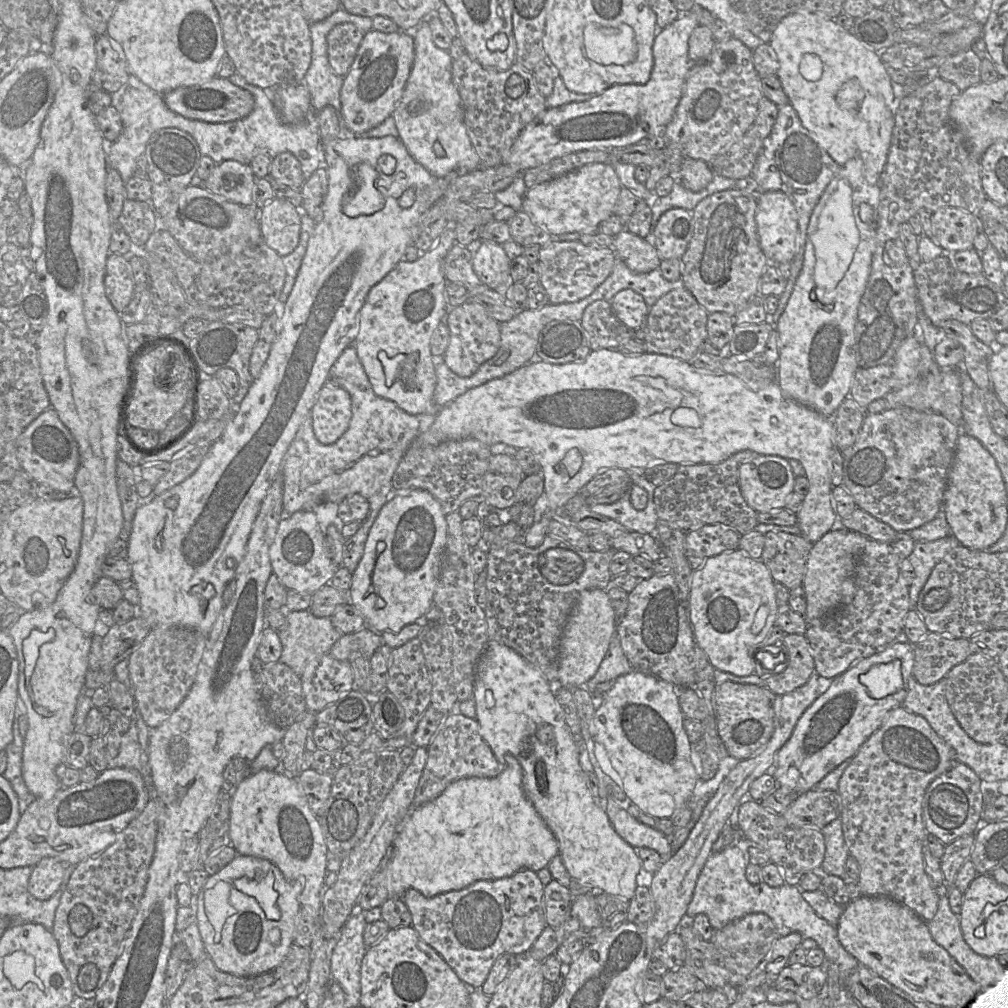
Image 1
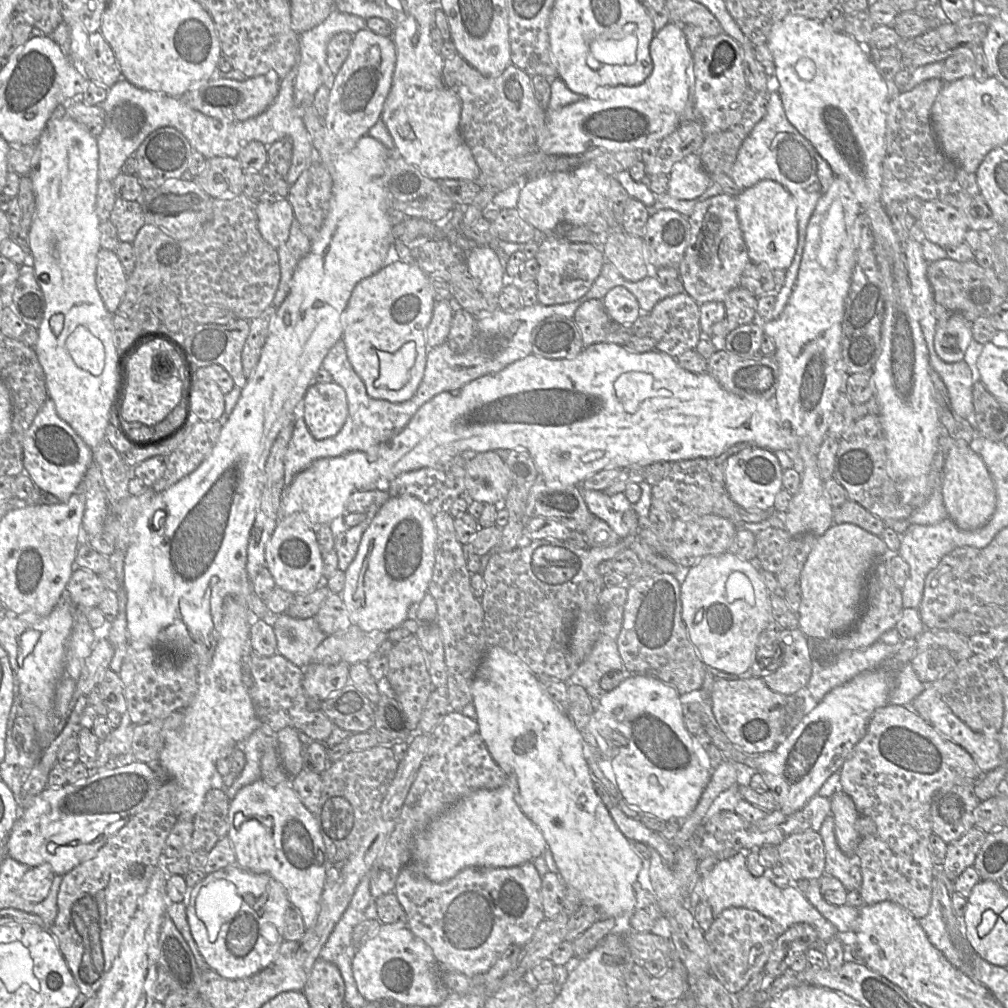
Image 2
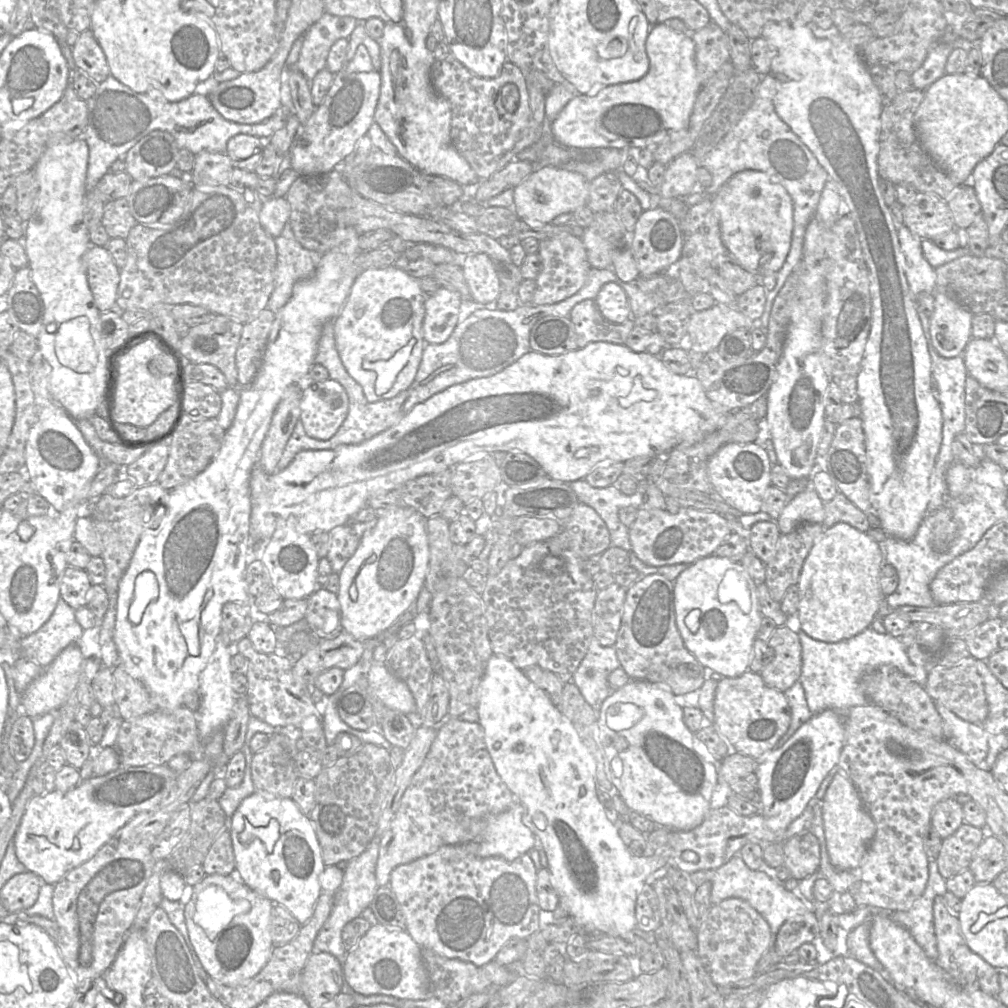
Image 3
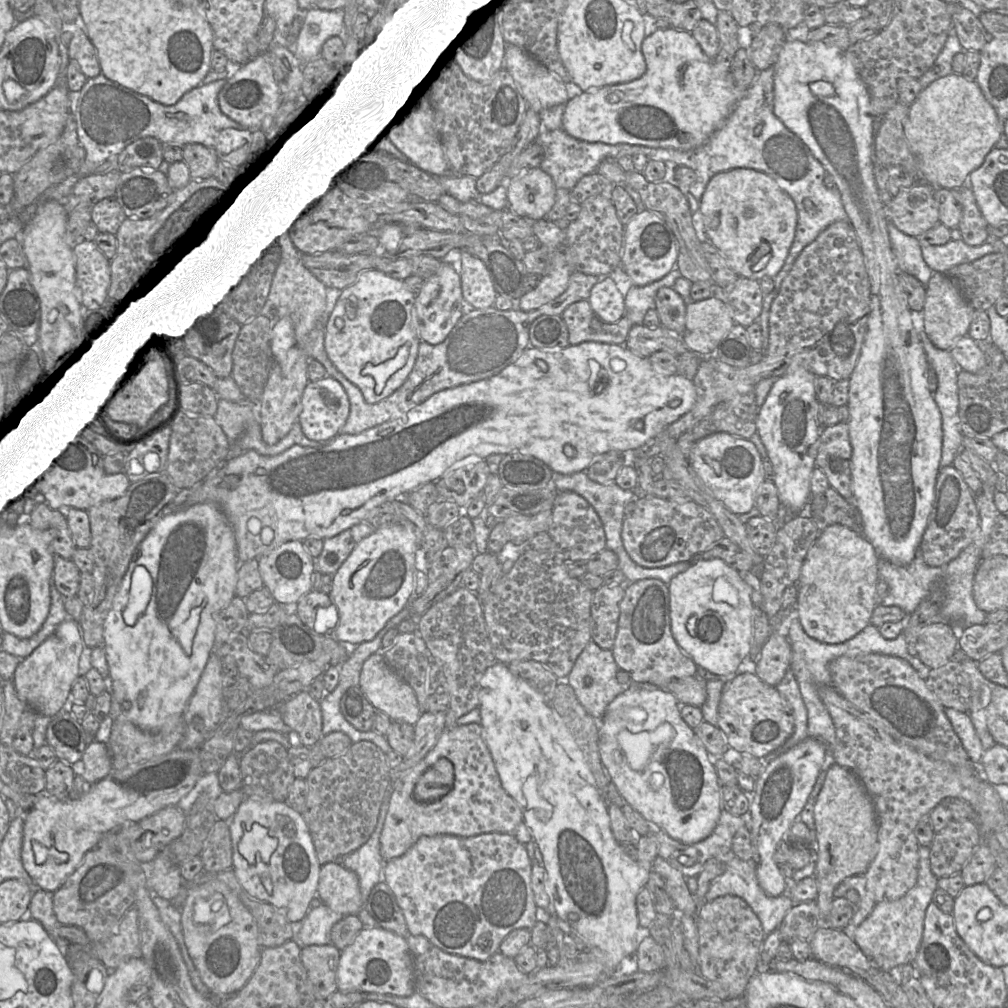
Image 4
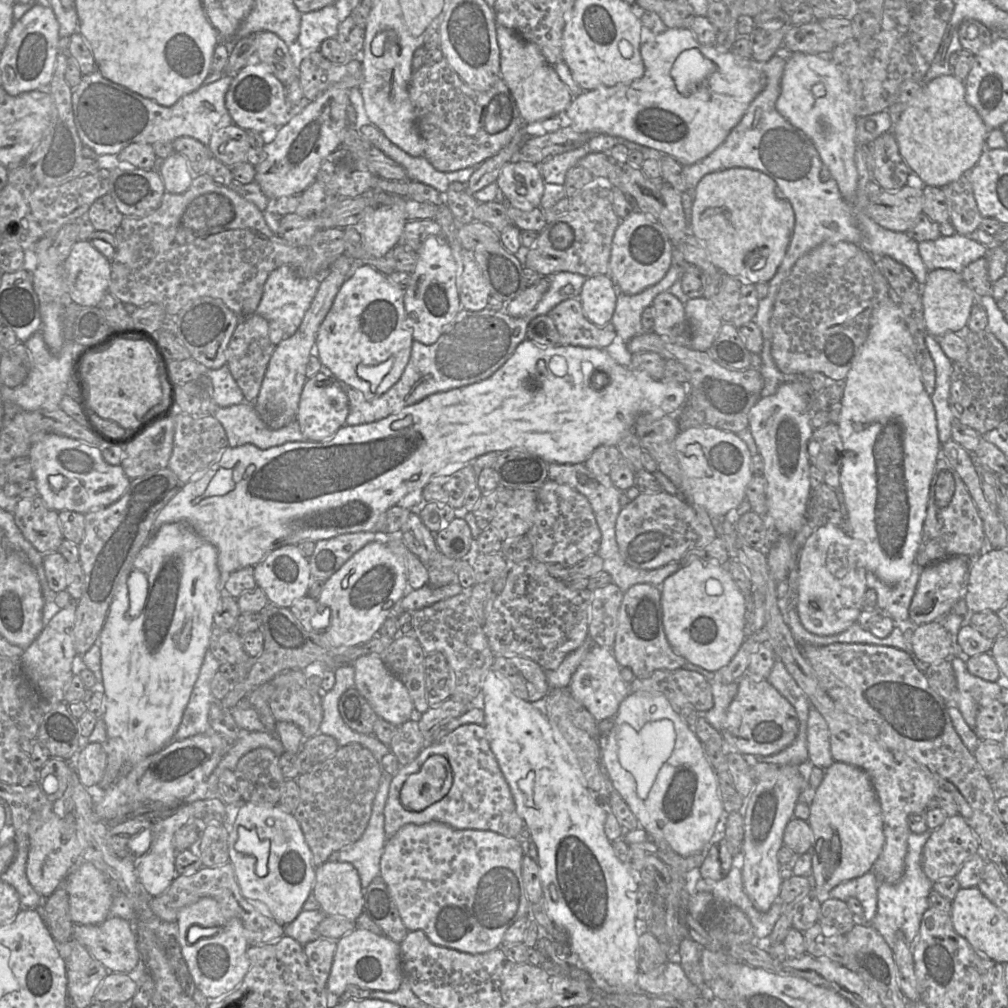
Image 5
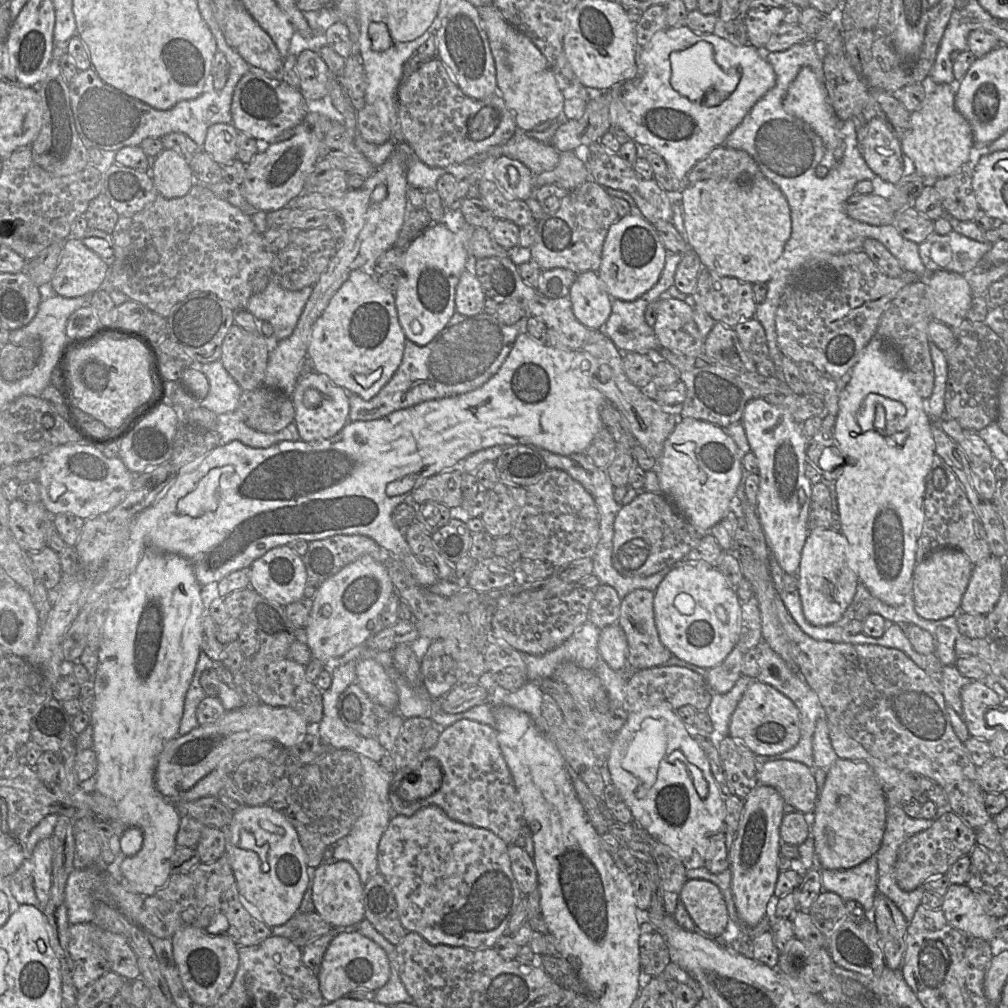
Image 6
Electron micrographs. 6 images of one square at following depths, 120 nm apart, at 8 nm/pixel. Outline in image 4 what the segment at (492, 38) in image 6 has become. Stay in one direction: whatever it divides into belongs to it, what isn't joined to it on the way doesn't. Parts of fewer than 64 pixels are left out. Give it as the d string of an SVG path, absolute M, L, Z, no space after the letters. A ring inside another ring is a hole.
M506 44L503 68L511 74L519 87L522 96L527 102L527 109L531 108L540 114L547 108L566 104L570 100L564 82L520 47Z

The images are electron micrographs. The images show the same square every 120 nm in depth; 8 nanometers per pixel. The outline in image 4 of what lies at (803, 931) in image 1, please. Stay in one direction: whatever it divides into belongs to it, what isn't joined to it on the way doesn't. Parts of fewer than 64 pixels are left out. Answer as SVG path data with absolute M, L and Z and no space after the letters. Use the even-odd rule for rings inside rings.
M733 855L727 858L725 871L715 879L706 893L704 901L710 902L725 895L734 895L742 898L759 918L765 935L777 929L788 911L795 905L788 894L782 894L777 897L768 895L758 883L755 862L744 861Z

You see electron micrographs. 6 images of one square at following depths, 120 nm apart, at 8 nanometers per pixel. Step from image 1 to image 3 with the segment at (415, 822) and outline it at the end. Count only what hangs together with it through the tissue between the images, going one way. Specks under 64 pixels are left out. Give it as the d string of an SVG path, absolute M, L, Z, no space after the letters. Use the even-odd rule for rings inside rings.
M516 802L508 810L491 815L485 828L470 843L477 844L477 856L502 857L512 862L536 847L536 835L523 823L523 806Z

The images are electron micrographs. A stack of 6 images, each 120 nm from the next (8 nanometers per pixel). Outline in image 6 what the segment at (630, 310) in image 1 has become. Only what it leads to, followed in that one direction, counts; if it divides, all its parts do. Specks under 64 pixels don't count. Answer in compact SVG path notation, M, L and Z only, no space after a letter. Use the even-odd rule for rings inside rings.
M594 271L578 273L568 295L577 320L590 329L603 330L611 313L612 298Z

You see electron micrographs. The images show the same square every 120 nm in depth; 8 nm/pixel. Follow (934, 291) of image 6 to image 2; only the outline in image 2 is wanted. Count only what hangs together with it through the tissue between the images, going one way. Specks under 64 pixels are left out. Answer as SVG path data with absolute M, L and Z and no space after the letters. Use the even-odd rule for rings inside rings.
M952 312L944 324L938 324L934 335L937 355L946 363L963 360L965 352L973 340L971 322L960 313Z

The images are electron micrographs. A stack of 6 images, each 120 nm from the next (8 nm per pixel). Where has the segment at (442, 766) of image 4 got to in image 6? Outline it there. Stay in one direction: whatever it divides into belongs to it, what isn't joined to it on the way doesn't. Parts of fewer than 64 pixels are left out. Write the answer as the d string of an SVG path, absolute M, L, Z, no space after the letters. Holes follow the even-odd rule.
M435 758L423 760L418 771L410 772L402 781L399 796L407 802L423 800L433 795L441 786L442 770Z

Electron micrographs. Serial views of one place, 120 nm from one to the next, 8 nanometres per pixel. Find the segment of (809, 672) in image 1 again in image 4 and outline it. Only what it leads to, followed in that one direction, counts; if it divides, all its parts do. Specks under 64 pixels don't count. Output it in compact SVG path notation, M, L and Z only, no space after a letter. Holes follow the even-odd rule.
M773 632L763 644L755 664L755 674L775 687L790 669L792 648L787 637Z

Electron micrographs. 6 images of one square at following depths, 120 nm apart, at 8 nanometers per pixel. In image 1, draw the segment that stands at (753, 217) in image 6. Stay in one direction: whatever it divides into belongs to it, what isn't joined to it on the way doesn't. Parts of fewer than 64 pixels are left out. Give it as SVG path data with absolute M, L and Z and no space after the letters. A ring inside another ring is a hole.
M782 191L760 193L755 221L760 247L769 263L791 263L795 255L798 215L790 198Z

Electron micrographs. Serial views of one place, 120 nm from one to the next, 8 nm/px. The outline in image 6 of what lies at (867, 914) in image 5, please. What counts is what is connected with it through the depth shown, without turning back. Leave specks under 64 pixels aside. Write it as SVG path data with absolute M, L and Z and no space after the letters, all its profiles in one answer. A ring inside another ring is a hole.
M871 856L858 866L845 871L819 868L822 891L831 892L846 901L860 903L866 912L872 912L878 892L878 862Z

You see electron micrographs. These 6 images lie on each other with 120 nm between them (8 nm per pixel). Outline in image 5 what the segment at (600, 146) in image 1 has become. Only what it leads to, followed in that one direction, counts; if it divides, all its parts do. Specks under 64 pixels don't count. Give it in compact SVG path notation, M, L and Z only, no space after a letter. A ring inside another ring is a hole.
M666 28L662 32L649 34L640 45L640 55L644 65L644 75L639 80L584 91L574 96L564 113L565 125L570 125L577 133L624 138L669 155L682 166L687 166L702 160L725 141L764 87L762 63L752 58L740 57L732 51L721 51L714 45L701 45L689 28ZM691 48L697 48L713 63L715 70L690 95L682 96L676 90L670 71L679 54Z

